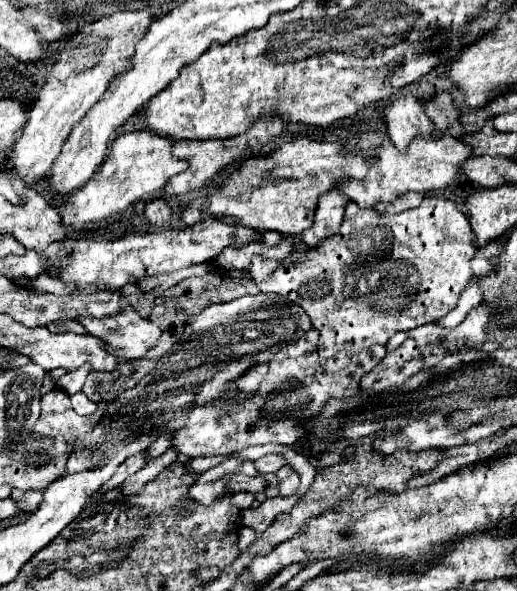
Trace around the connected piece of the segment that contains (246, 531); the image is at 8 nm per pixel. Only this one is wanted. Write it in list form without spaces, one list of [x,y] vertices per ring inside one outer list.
[[[241,527],[239,533],[237,533],[237,547],[239,547],[241,551],[245,551],[245,549],[247,549],[251,543],[255,543],[261,535],[263,535],[261,531],[255,531],[255,529],[251,529],[251,527]]]

